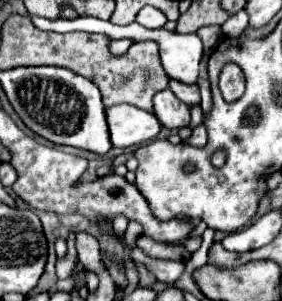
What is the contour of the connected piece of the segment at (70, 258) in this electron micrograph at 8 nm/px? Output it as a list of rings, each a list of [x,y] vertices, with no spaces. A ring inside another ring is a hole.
[[[70,231],[70,235],[68,235],[66,243],[68,243],[68,255],[66,255],[66,259],[60,259],[60,261],[56,263],[56,273],[58,273],[58,279],[66,279],[66,277],[70,277],[70,271],[72,271],[72,267],[74,267],[74,261],[76,261],[74,231]]]

